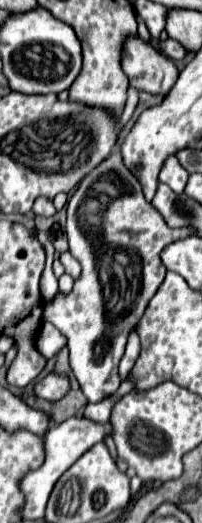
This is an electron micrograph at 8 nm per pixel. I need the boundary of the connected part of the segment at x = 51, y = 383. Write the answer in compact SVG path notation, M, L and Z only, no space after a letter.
M55 374L45 376L33 388L35 396L45 398L45 400L59 400L67 394L67 390L69 390L69 380L65 376L55 376Z

